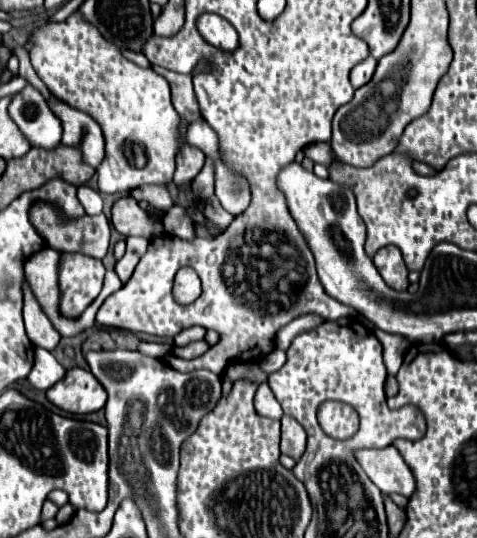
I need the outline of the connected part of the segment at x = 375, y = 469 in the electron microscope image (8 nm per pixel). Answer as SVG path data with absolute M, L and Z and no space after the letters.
M387 446L383 450L359 450L355 456L383 494L398 493L408 499L414 494L416 482L413 472L395 446Z

